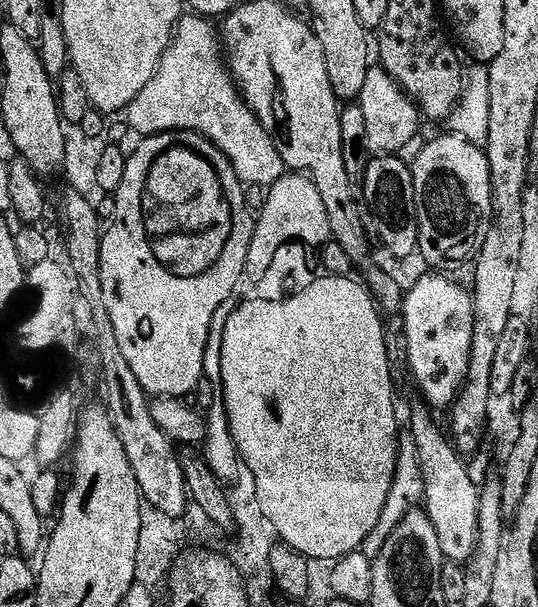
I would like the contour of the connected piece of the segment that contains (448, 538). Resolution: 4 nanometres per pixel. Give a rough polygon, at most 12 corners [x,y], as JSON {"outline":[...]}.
{"outline":[[423,399],[410,431],[423,507],[449,561],[472,559],[480,493]]}

